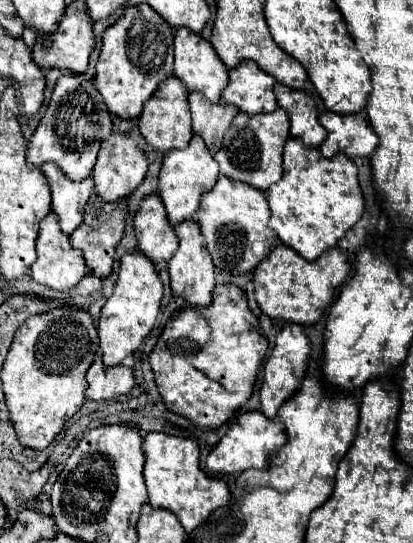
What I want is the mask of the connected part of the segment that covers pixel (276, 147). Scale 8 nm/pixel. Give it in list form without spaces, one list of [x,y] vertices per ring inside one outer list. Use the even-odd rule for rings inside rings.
[[[280,109],[274,113],[260,113],[258,117],[246,117],[246,113],[238,113],[226,133],[224,147],[214,155],[214,159],[218,161],[222,175],[244,181],[260,191],[268,191],[270,185],[282,177],[282,149],[288,139],[290,121]]]

